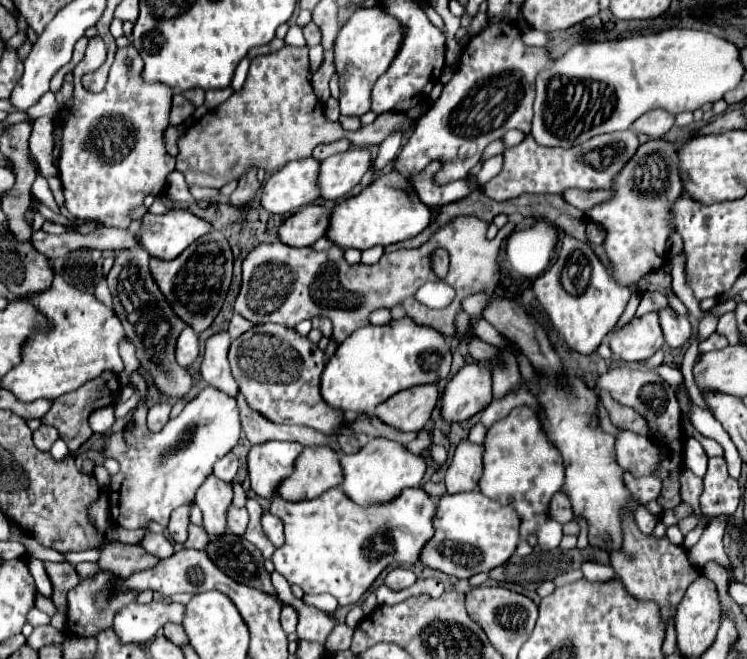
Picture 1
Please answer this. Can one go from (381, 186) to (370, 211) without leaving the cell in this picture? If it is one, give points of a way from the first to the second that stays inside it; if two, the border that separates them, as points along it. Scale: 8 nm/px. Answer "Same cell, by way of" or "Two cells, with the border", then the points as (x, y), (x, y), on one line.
Same cell, by way of (376, 206)

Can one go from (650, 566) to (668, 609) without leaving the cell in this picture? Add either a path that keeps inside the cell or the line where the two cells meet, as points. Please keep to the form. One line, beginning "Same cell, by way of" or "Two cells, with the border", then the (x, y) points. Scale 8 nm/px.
Same cell, by way of (657, 593)

